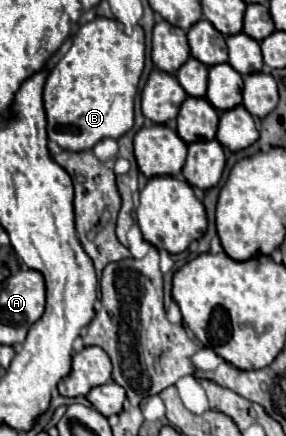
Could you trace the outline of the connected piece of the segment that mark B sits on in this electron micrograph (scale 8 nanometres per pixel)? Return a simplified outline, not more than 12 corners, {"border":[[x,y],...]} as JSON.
{"border":[[84,23],[44,85],[66,151],[134,125],[144,31]]}

